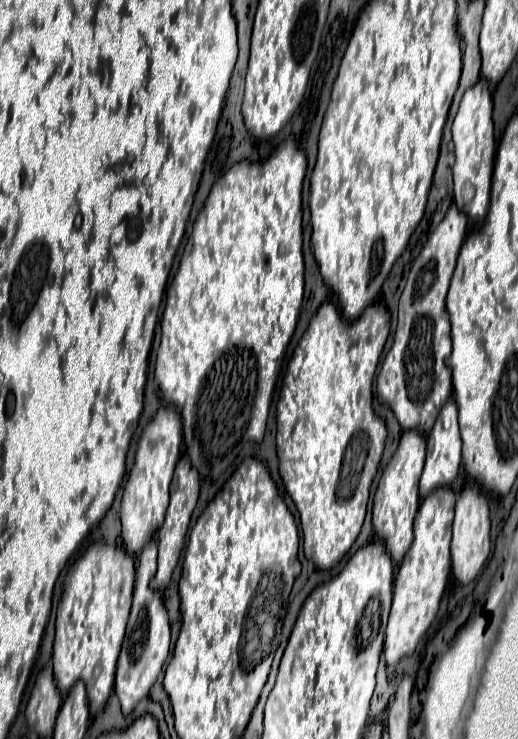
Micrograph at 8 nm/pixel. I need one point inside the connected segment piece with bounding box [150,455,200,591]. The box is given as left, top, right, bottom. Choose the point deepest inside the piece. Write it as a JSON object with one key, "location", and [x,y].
{"location":[184,490]}

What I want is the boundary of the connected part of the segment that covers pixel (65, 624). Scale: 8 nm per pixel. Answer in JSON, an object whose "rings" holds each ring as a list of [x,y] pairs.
{"rings":[[[94,543],[70,565],[64,579],[64,591],[56,613],[56,639],[52,657],[54,681],[62,693],[68,693],[76,681],[84,681],[88,685],[92,717],[104,711],[106,701],[114,689],[116,663],[132,607],[134,575],[134,557],[130,557],[122,547]]]}

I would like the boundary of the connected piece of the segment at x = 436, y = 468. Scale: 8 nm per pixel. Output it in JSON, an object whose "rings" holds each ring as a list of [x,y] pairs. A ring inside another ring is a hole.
{"rings":[[[454,399],[442,407],[430,435],[424,473],[420,479],[420,497],[430,495],[438,487],[450,485],[460,471],[462,439],[458,429],[458,409]]]}

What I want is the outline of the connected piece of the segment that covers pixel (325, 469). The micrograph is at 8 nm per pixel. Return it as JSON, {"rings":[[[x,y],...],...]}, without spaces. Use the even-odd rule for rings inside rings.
{"rings":[[[326,301],[320,305],[294,351],[294,359],[288,363],[276,411],[280,475],[300,513],[304,555],[318,569],[334,567],[356,541],[366,517],[370,485],[378,471],[386,443],[386,423],[376,417],[372,409],[372,381],[390,333],[390,315],[384,305],[376,303],[370,305],[360,319],[347,325],[334,303]]]}

